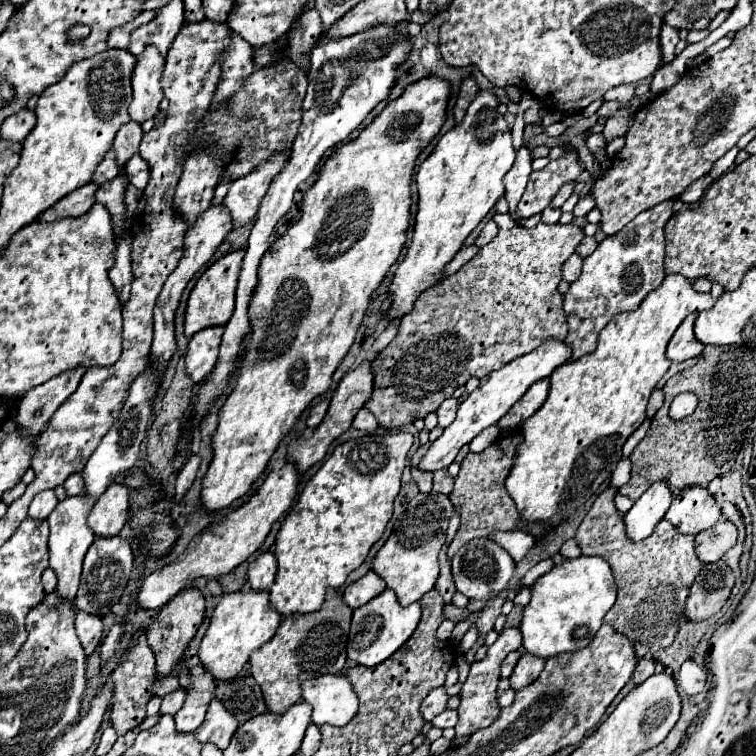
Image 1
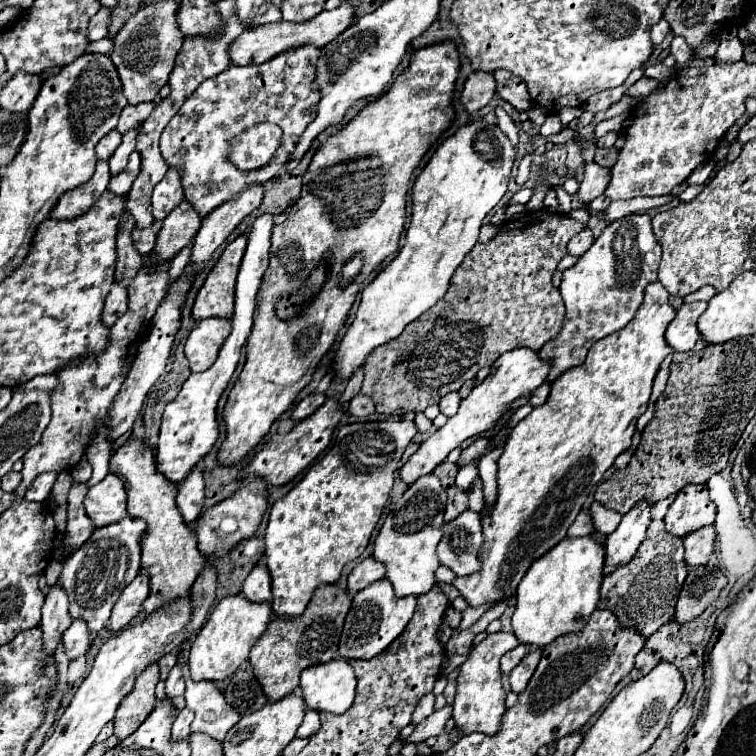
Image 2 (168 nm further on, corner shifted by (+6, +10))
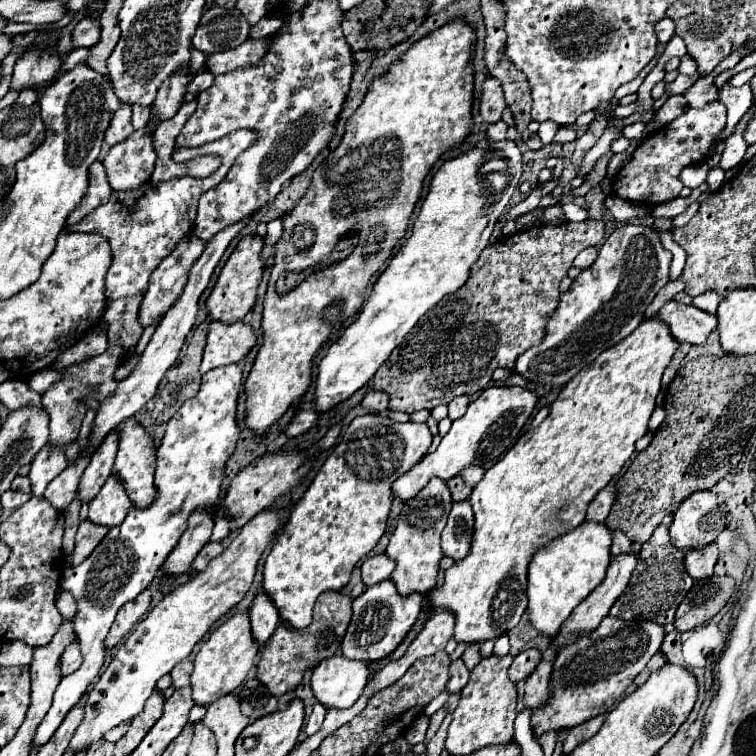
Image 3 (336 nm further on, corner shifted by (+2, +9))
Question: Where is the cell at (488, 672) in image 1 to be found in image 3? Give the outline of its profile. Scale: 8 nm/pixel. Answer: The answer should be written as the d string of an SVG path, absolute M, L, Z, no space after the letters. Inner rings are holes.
M493 654L483 656L481 662L471 670L469 682L461 690L461 700L453 712L453 722L447 732L445 748L449 750L449 754L471 754L481 746L507 744L513 740L513 720L517 716L517 690L515 684L507 678L511 662L511 654Z

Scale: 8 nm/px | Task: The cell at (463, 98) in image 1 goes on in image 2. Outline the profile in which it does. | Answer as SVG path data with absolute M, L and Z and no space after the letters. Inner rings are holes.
M473 71L465 83L465 89L461 93L461 103L469 113L479 111L489 105L491 97L495 95L495 79L491 73L485 71Z

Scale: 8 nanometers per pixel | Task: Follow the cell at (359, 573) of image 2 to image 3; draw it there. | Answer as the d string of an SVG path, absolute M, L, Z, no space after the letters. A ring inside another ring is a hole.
M385 554L371 556L361 564L361 578L365 586L373 586L381 580L387 580L395 570L395 562L389 560Z

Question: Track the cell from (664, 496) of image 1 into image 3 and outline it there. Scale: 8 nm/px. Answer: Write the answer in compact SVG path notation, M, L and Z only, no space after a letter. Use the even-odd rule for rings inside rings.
M633 548L629 552L613 556L605 580L601 582L601 586L597 586L597 590L593 590L593 594L589 594L589 598L585 598L585 602L577 606L571 618L563 624L559 636L555 638L555 644L557 646L569 644L575 638L575 634L595 630L599 622L609 614L613 602L625 590L635 566L637 566L637 552Z

